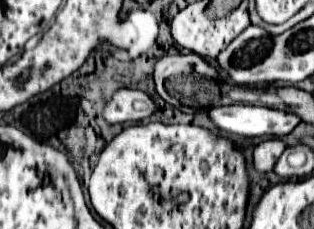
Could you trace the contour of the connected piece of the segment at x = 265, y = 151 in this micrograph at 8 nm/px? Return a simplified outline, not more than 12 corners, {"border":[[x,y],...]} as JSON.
{"border":[[260,142],[252,156],[254,170],[270,172],[286,144]]}

